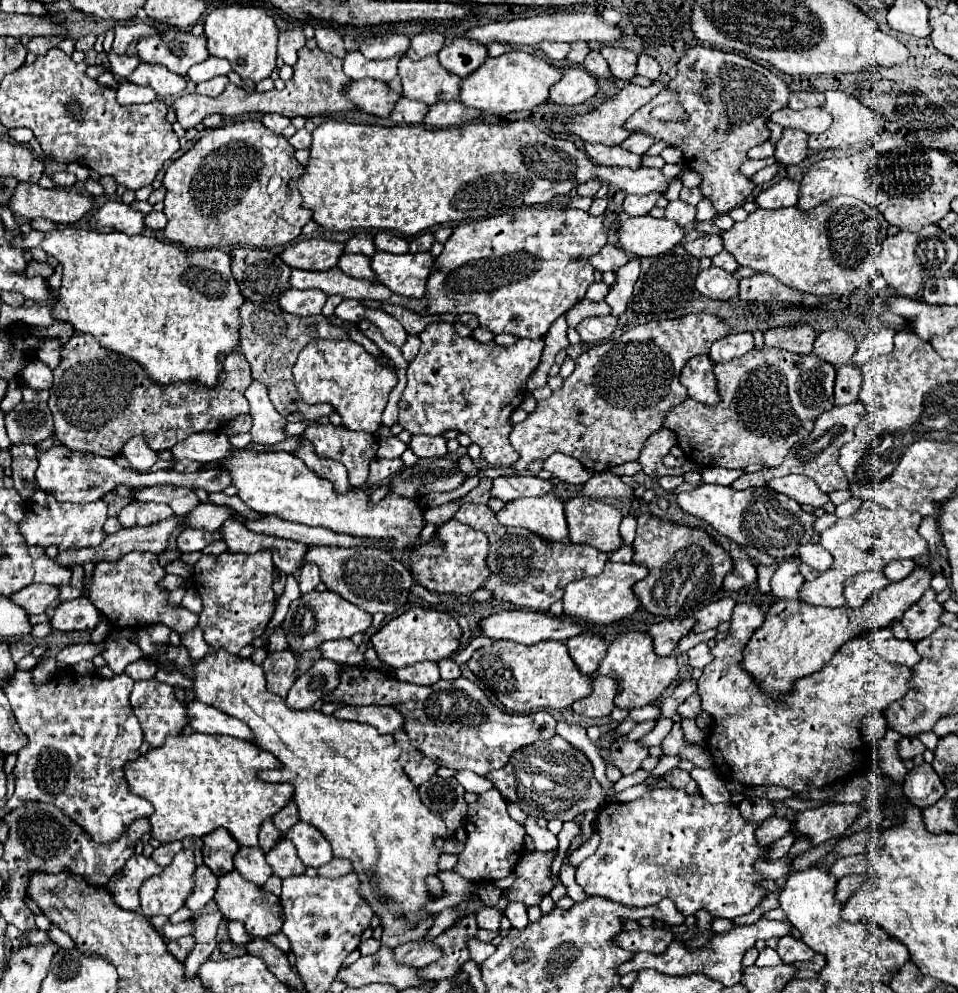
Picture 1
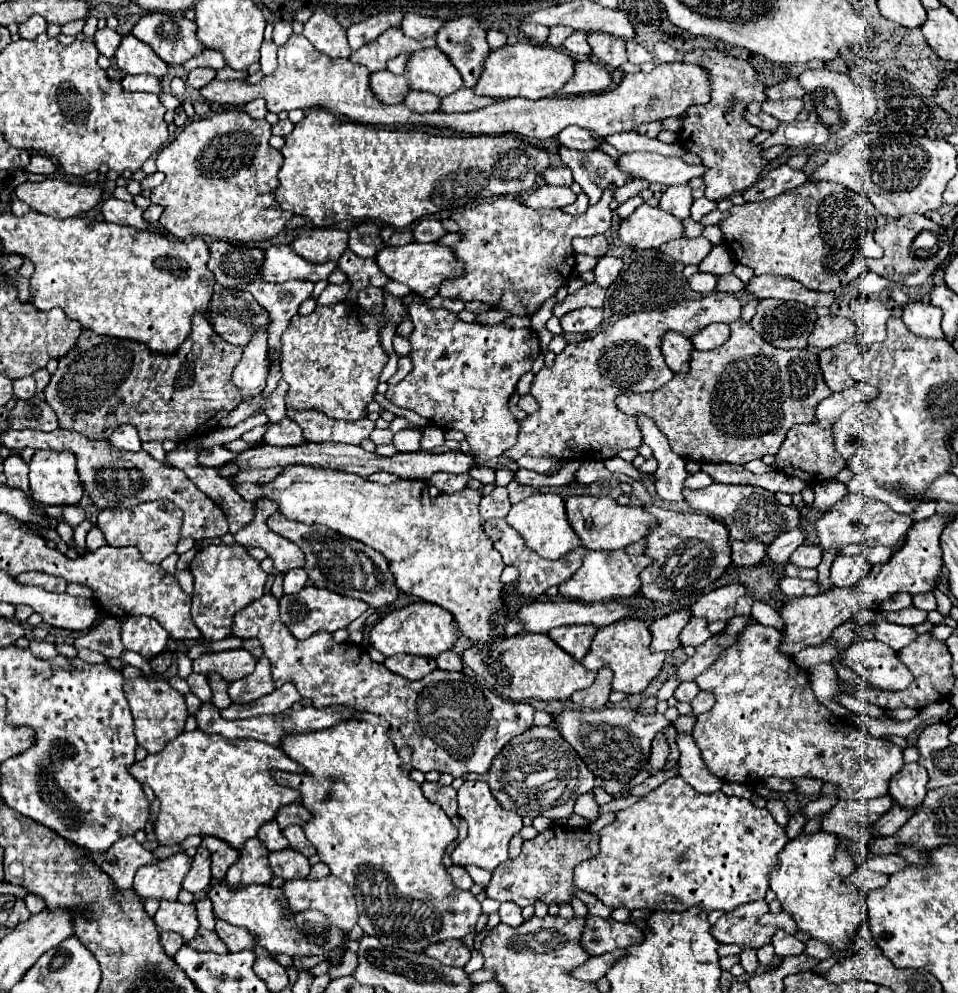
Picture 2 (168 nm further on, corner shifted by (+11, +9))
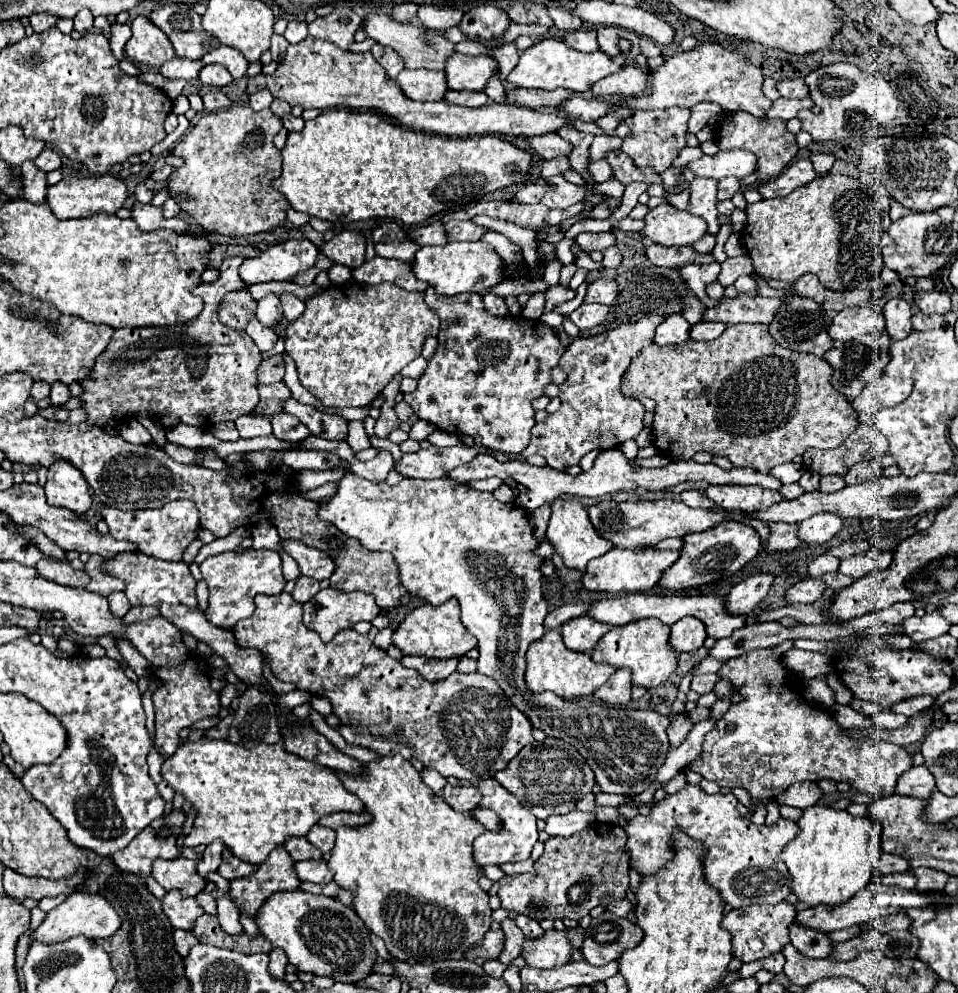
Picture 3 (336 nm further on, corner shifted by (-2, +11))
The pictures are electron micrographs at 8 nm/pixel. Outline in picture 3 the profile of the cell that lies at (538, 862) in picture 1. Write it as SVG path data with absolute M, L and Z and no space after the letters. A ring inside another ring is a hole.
M595 822L587 826L585 830L565 838L565 836L553 836L545 842L545 852L539 860L535 860L533 868L525 874L513 874L503 876L499 880L499 892L501 908L513 910L517 914L527 914L529 918L571 918L579 920L589 914L591 908L601 906L607 908L613 900L627 898L629 888L629 870L627 870L627 858L625 858L625 830L617 824L601 824Z

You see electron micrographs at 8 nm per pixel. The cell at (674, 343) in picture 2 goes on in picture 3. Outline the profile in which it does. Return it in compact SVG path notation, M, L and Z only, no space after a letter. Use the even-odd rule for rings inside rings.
M671 314L657 326L655 342L659 346L683 346L685 342L691 340L689 330L691 324L685 322L683 314Z

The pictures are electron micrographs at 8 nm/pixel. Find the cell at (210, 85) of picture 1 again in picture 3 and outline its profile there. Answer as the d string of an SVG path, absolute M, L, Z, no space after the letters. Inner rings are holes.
M209 64L209 66L201 68L199 80L205 86L227 86L233 78L231 78L231 74L221 64Z

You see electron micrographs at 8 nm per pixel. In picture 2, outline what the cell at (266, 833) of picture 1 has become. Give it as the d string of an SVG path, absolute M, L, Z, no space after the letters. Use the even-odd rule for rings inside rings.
M272 820L272 824L264 824L264 828L258 832L258 838L262 840L262 844L266 844L266 848L270 848L270 852L278 852L278 850L290 848L286 836L282 834L280 826L274 820Z

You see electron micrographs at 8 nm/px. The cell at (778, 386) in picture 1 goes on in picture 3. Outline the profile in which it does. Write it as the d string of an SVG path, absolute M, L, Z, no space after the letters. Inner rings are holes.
M733 324L733 326L727 326L725 334L717 340L711 340L711 342L687 342L685 346L649 346L645 348L629 366L629 370L625 372L623 376L623 386L621 386L621 392L625 396L647 396L647 398L653 398L657 402L657 410L655 410L655 422L653 422L653 444L659 452L667 452L667 456L681 456L683 460L689 460L693 458L695 452L699 450L705 450L709 454L719 454L719 456L725 456L731 460L733 466L747 466L747 468L753 468L753 470L759 470L759 472L769 472L773 466L777 464L783 464L783 462L789 462L793 460L793 456L797 454L803 454L807 448L835 448L839 446L857 426L857 410L853 410L851 402L845 400L845 396L837 394L831 386L831 376L833 376L833 368L827 364L825 358L817 358L813 354L801 354L801 352L793 352L793 350L787 350L783 346L779 346L773 336L767 332L767 326L761 326L761 324Z

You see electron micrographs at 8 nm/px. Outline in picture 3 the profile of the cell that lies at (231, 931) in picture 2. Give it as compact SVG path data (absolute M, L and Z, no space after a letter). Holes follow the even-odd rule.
M227 896L217 898L217 910L219 910L217 918L221 922L221 928L227 934L239 934L239 932L243 932L243 926L239 922L239 914L237 914L239 910L237 910L237 906Z

